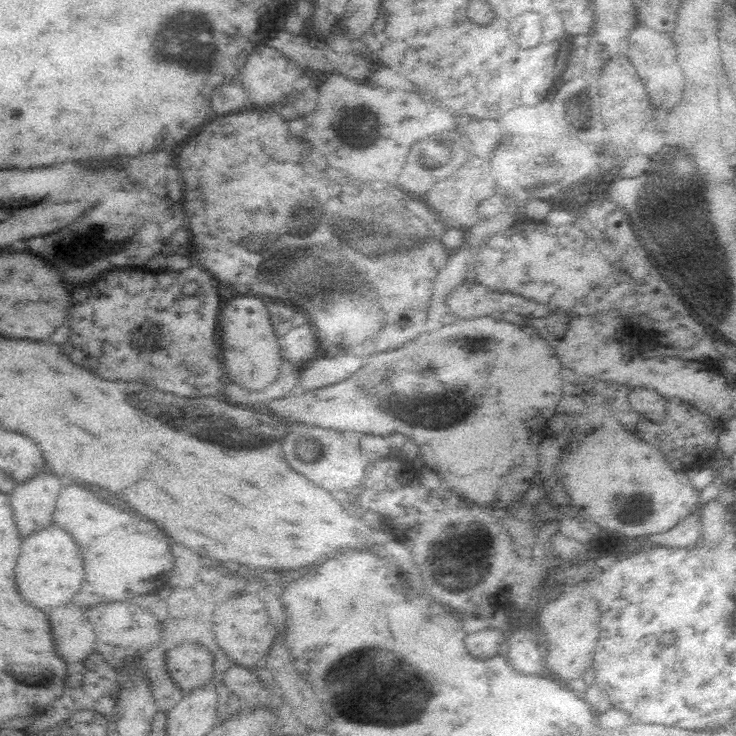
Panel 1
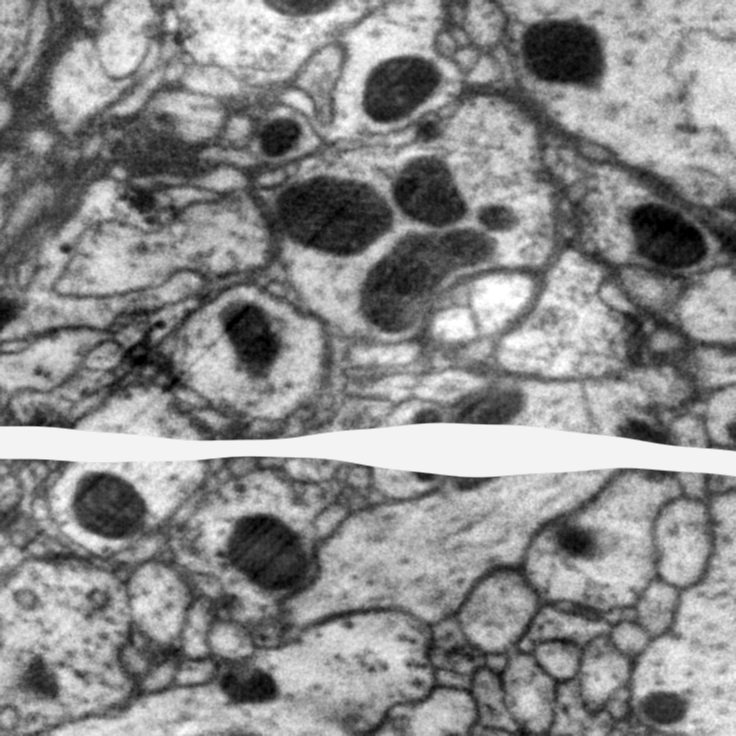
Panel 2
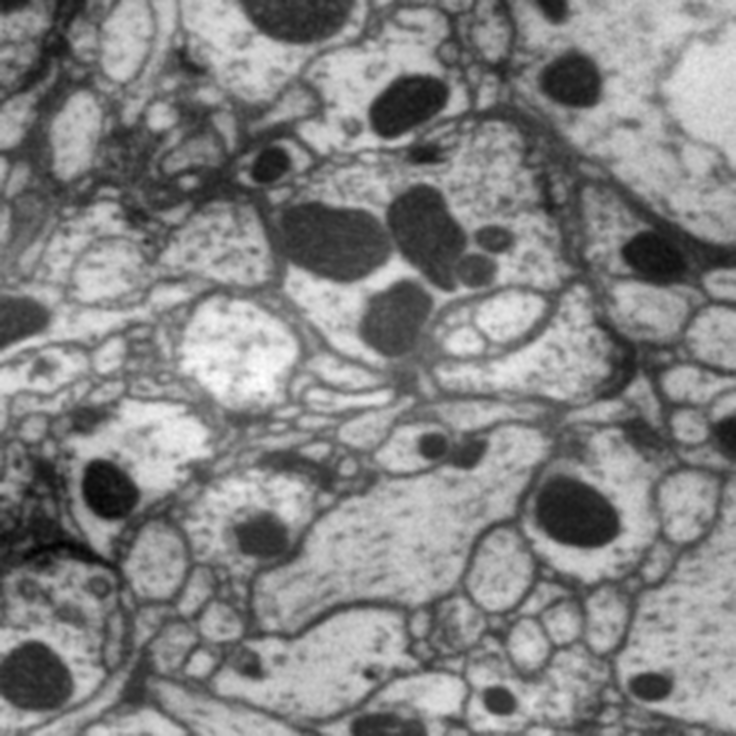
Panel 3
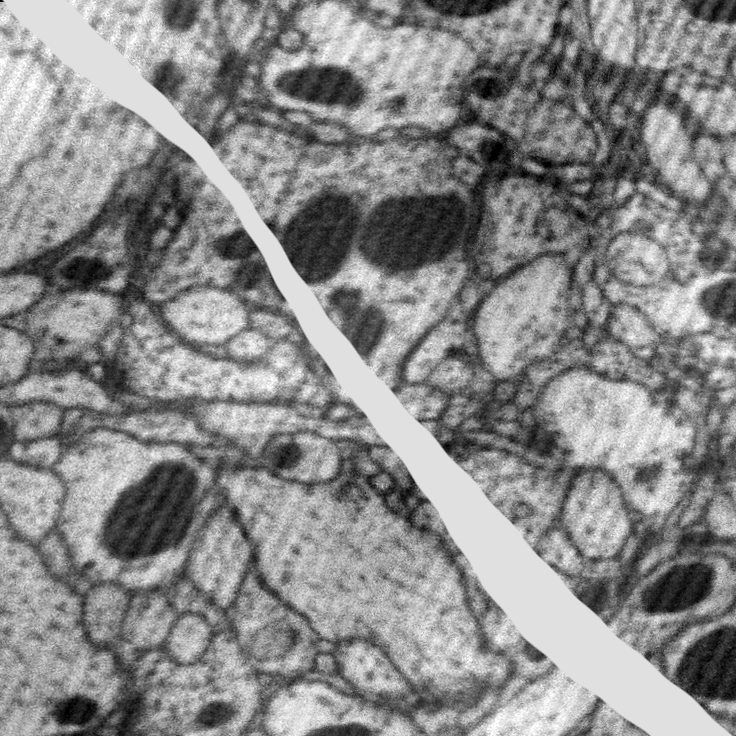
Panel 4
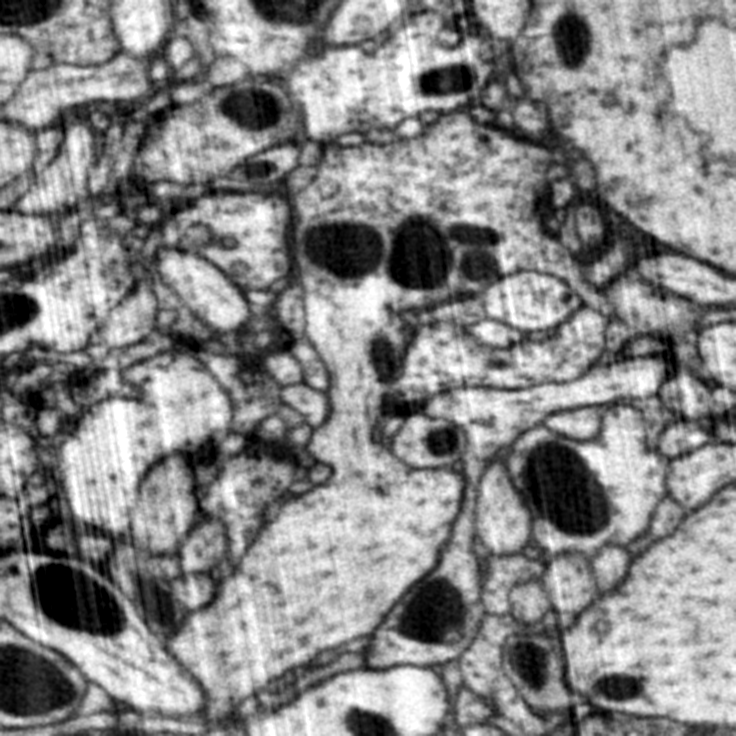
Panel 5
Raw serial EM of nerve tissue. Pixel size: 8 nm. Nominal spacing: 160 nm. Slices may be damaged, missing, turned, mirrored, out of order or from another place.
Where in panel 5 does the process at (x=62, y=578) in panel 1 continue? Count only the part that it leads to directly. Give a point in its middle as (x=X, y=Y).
(x=691, y=480)

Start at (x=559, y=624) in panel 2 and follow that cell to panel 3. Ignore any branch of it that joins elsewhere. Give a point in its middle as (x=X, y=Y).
(x=544, y=593)

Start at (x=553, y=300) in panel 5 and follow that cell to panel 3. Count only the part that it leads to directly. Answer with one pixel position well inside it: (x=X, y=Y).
(x=505, y=317)

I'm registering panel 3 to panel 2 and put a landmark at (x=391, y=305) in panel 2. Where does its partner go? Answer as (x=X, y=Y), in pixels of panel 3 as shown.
(x=390, y=327)

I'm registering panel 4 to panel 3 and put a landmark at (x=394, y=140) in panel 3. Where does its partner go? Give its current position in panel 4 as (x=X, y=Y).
(x=353, y=130)

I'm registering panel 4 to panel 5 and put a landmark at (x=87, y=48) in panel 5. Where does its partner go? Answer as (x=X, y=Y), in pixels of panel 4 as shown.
(x=653, y=44)

